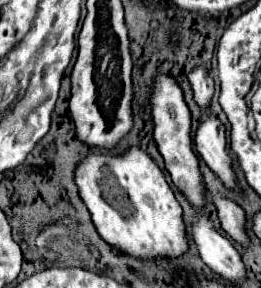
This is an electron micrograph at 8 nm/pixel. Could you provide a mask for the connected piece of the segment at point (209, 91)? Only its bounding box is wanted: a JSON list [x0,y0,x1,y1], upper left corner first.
[187,65,213,107]

